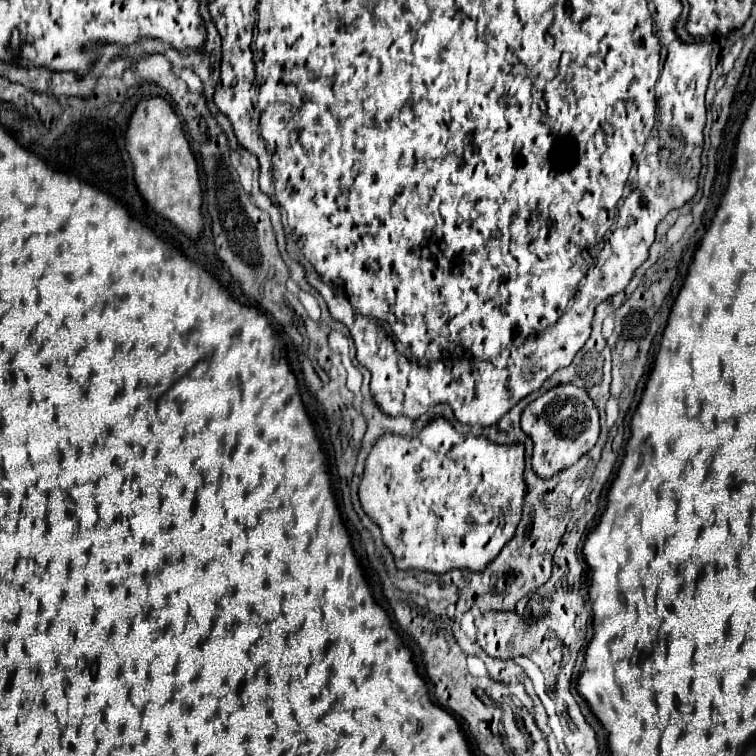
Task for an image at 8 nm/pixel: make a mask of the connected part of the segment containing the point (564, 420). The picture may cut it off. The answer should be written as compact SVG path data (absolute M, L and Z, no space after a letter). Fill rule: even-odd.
M558 385L540 395L522 411L522 429L534 441L532 469L538 477L552 477L558 471L574 465L598 441L600 419L598 407L592 403L588 391L576 385Z

